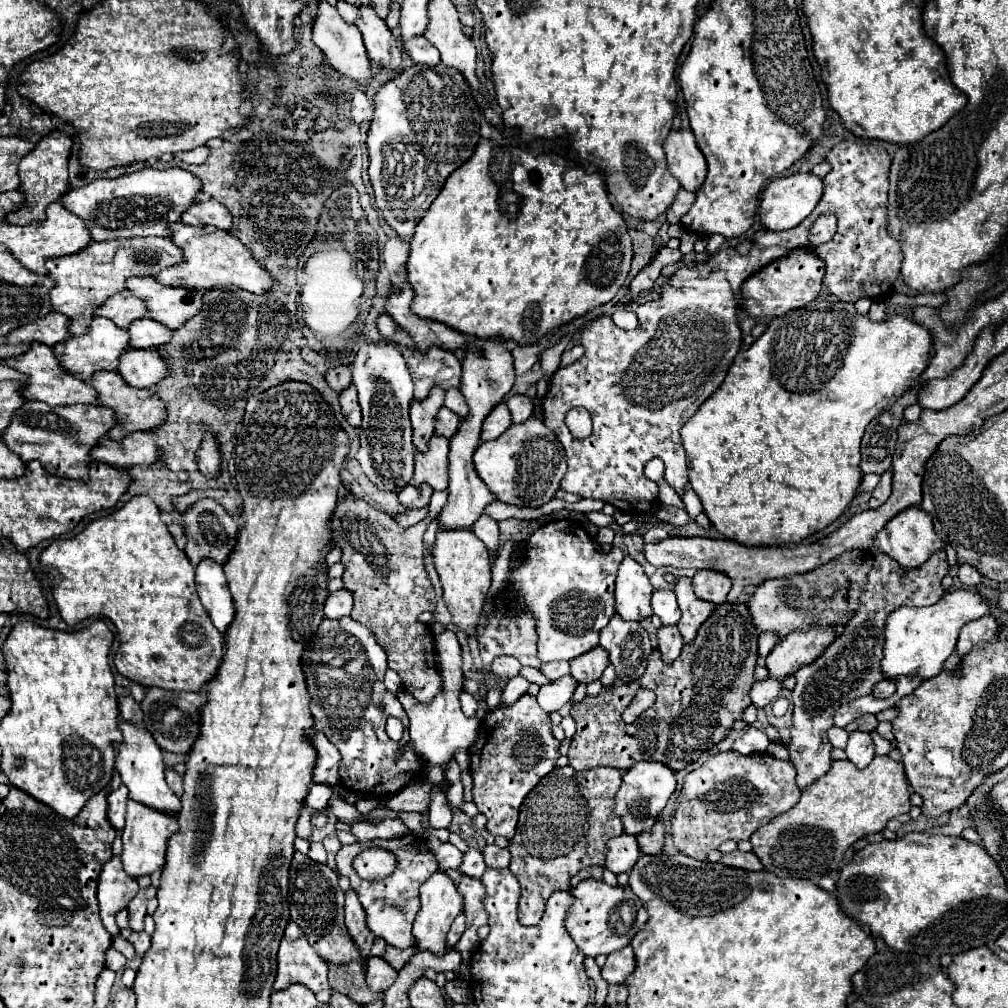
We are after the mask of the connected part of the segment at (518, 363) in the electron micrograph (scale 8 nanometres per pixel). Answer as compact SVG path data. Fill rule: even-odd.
M527 344L527 346L515 346L513 358L515 358L515 374L521 376L527 370L533 368L535 362L539 362L539 354L545 350L545 344Z

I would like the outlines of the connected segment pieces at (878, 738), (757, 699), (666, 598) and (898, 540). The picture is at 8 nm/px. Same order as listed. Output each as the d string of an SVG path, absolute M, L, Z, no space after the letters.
M877 730L871 732L871 738L873 738L873 742L875 742L875 754L889 754L889 750L891 750L889 740L885 740Z
M765 678L765 680L753 684L751 700L757 708L765 708L781 694L781 690L783 690L783 682L779 682L777 678Z
M669 588L653 590L651 608L653 608L653 614L661 618L663 624L677 624L679 622L681 612L679 612L679 606L677 606L673 590L669 590Z
M909 506L905 508L905 512L899 512L895 518L891 518L885 524L885 528L875 536L875 544L871 552L883 552L893 560L897 560L903 568L917 568L939 548L943 548L943 542L933 530L931 514L921 510L919 506Z

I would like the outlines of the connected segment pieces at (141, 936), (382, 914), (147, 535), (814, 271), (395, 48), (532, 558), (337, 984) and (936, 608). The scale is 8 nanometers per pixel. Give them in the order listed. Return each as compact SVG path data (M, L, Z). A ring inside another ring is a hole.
M133 932L133 934L129 936L129 942L135 946L135 952L137 952L139 956L143 956L143 954L151 948L151 936L149 936L147 932Z
M405 834L401 838L393 838L393 840L383 840L383 838L375 838L375 840L367 840L363 846L359 846L359 842L349 844L349 846L341 846L341 850L337 852L337 872L345 874L351 880L351 888L359 894L359 902L367 912L367 926L369 930L373 930L375 936L383 938L387 944L393 944L395 948L409 948L413 946L413 920L419 912L419 886L427 880L429 874L433 874L439 866L437 860L433 856L433 852L429 850L427 842L425 848L421 844L421 840L415 834ZM367 846L379 846L379 848L389 848L399 856L399 866L397 872L381 882L369 882L369 880L361 880L357 876L357 872L353 870L353 858L359 850L367 848Z
M133 496L123 508L109 516L89 522L77 536L53 540L39 554L41 572L51 580L51 594L67 624L77 624L89 616L109 618L119 632L119 652L115 654L117 670L141 686L159 686L165 690L199 692L203 682L215 676L223 656L223 638L211 624L197 590L193 564L175 544L171 532L161 520L159 508L147 496Z
M795 248L793 252L787 252L779 260L769 262L759 272L749 276L749 280L743 284L743 308L747 308L747 312L755 318L781 316L789 310L803 308L819 296L823 276L825 260L819 258L813 248Z
M361 6L357 28L363 34L367 54L373 62L379 62L387 72L401 72L401 42L393 36L393 32L387 28L385 20L381 20L373 8Z
M551 520L527 538L525 556L521 558L519 566L511 570L507 592L511 594L511 606L515 614L523 612L535 618L535 632L539 636L537 656L541 662L573 660L599 644L599 630L615 614L613 582L621 560L623 552L617 546L613 546L609 552L603 552L577 520Z
M343 964L343 966L329 966L329 982L331 986L349 996L351 1000L359 1002L359 1004L369 1004L369 1002L377 1002L383 1000L383 992L373 992L367 982L365 982L365 968L363 964Z
M953 590L947 592L937 604L923 606L923 608L897 608L885 622L885 650L881 660L881 670L887 678L895 680L903 674L907 676L921 676L929 680L939 674L943 662L955 652L959 630L983 616L991 616L995 606L973 590Z

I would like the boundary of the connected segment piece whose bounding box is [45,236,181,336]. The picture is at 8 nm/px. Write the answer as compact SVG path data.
M135 236L107 242L91 242L77 254L59 256L45 260L49 278L55 286L49 290L51 308L69 318L69 332L81 336L93 318L93 308L103 304L115 292L125 290L125 280L129 276L155 276L167 266L181 262L181 250L169 238L157 236Z

